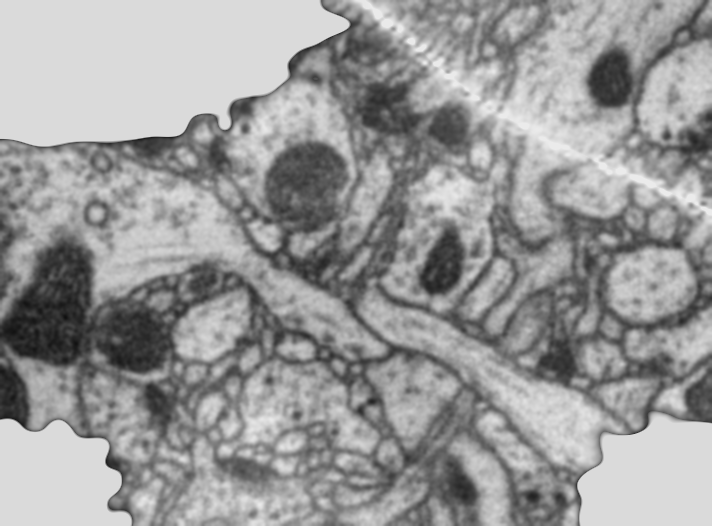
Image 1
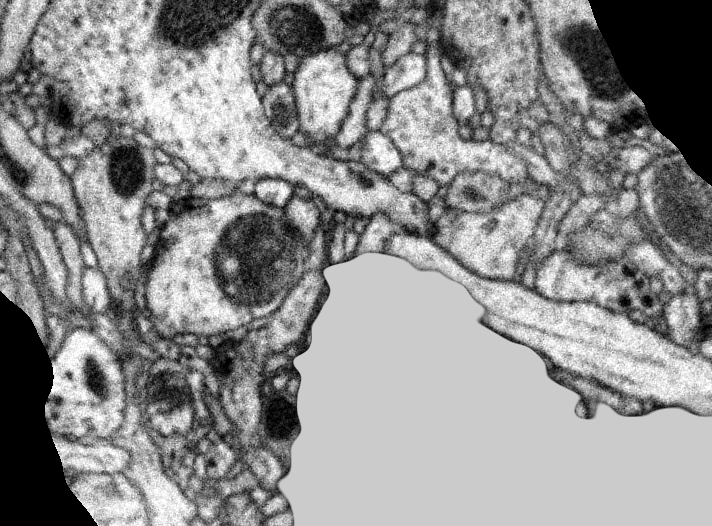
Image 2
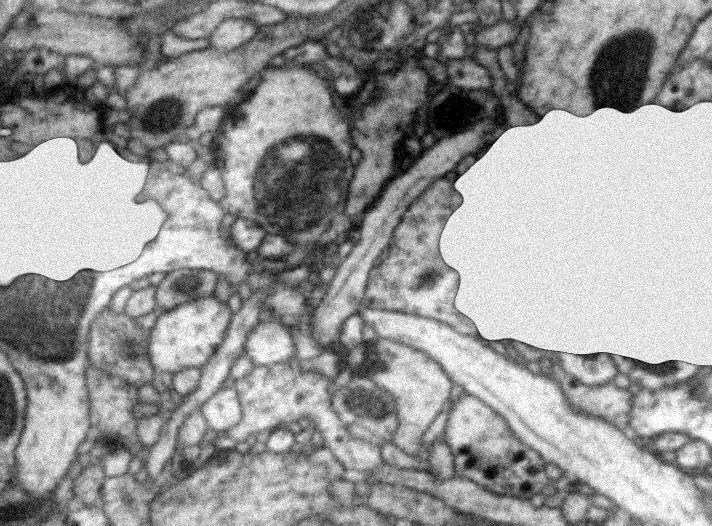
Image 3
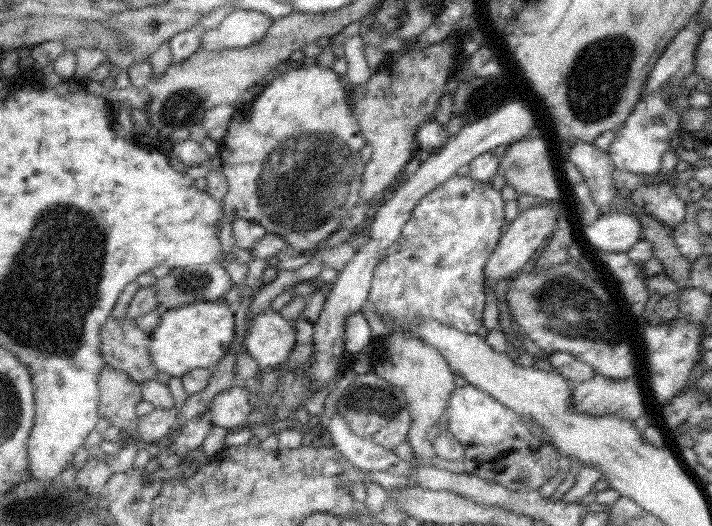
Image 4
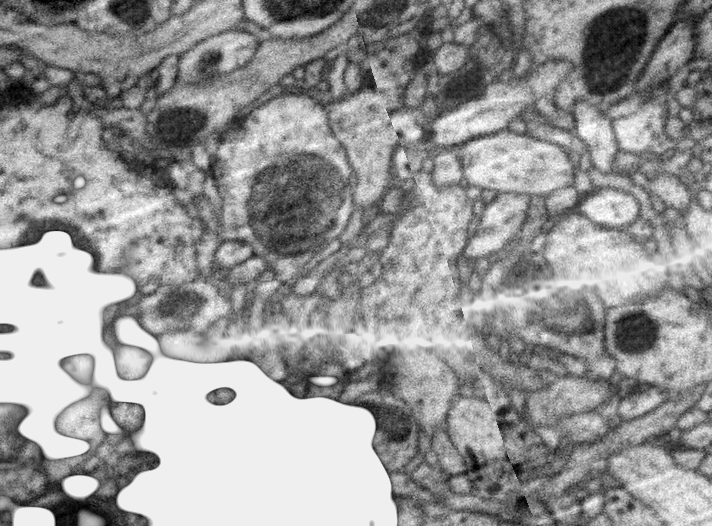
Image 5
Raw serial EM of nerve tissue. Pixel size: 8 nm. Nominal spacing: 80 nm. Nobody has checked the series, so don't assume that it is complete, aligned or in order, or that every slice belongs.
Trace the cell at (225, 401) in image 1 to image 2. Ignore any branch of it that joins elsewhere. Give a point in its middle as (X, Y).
(399, 45)

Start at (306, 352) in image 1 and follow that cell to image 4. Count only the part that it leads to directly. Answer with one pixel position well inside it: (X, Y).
(272, 339)

